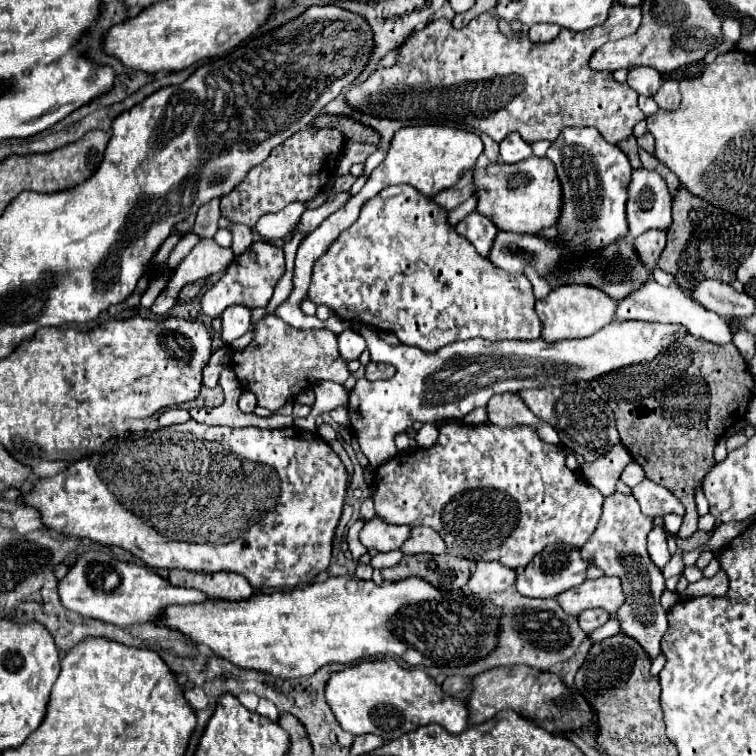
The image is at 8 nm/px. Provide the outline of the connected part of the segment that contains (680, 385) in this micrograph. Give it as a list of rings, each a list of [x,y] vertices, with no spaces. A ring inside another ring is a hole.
[[[687,336],[687,344],[683,344],[679,352],[671,352],[671,356],[675,356],[675,360],[671,360],[671,384],[655,384],[655,392],[651,392],[651,400],[655,400],[651,408],[655,408],[655,412],[647,412],[647,416],[655,416],[659,424],[655,424],[655,432],[651,432],[647,440],[631,440],[631,458],[645,468],[647,478],[673,490],[673,494],[685,504],[687,512],[683,516],[683,526],[677,532],[677,536],[685,540],[693,532],[697,532],[699,516],[693,502],[693,488],[697,482],[703,480],[709,466],[715,464],[713,448],[717,440],[727,432],[727,428],[731,428],[745,416],[747,402],[753,396],[753,378],[733,344],[715,346],[711,342]]]

